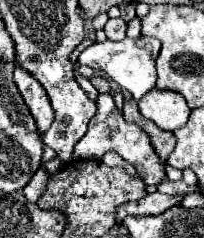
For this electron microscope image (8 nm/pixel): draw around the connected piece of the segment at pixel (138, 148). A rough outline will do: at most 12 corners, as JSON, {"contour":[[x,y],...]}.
{"contour":[[111,95],[97,113],[73,161],[101,160],[105,151],[131,163],[145,185],[165,179],[165,163],[149,135],[127,123]]}

